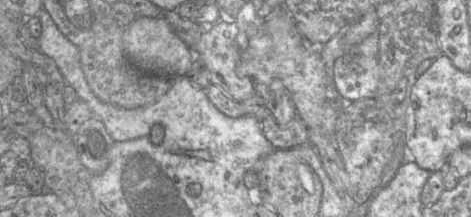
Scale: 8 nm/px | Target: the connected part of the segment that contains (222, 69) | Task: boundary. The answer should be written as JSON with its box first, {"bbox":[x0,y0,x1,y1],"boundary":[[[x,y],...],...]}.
{"bbox":[193,21,255,102],"boundary":[[[216,21],[211,27],[204,27],[204,32],[193,51],[209,72],[210,82],[219,86],[232,99],[241,102],[255,92],[254,81],[248,76],[239,75],[238,62],[242,51],[247,47],[247,25],[251,22],[235,21],[227,23]]]}

